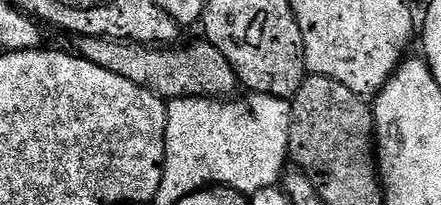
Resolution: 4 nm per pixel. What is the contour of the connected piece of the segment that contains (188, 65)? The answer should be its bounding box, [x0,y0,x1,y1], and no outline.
[75,35,238,101]

